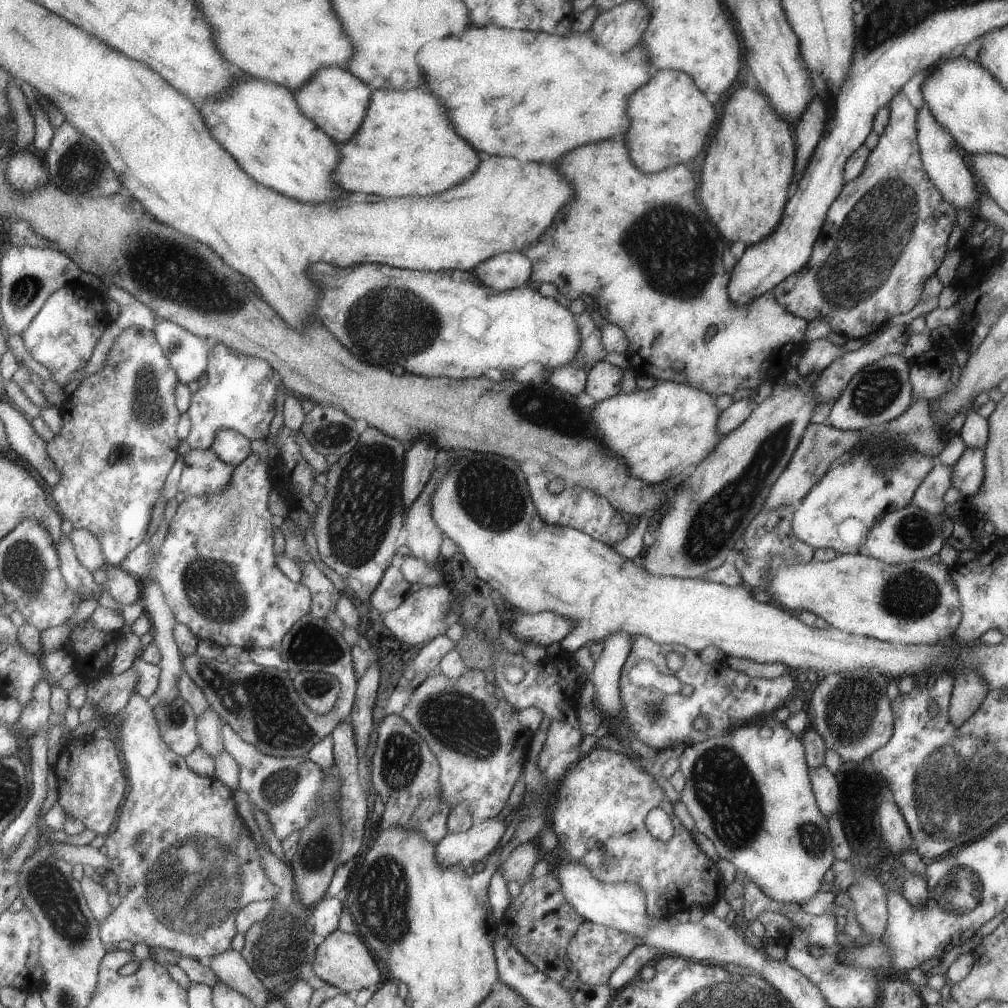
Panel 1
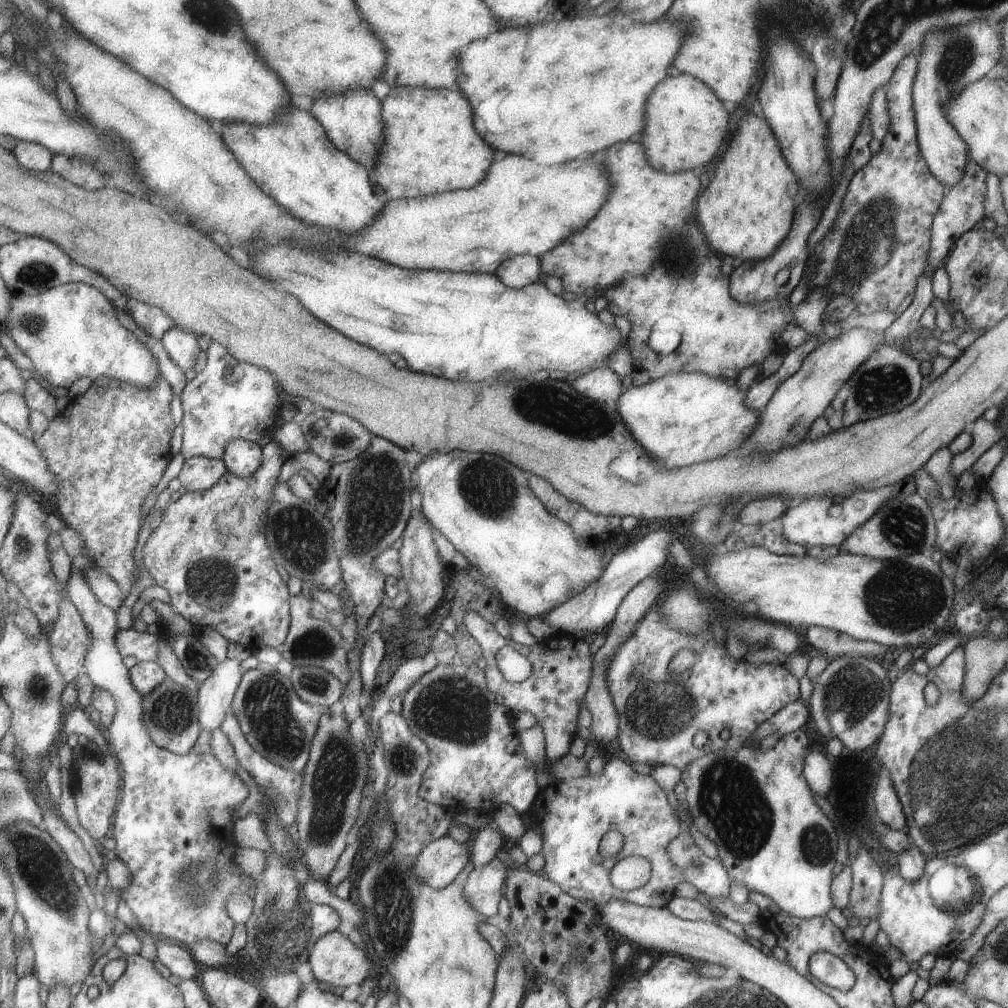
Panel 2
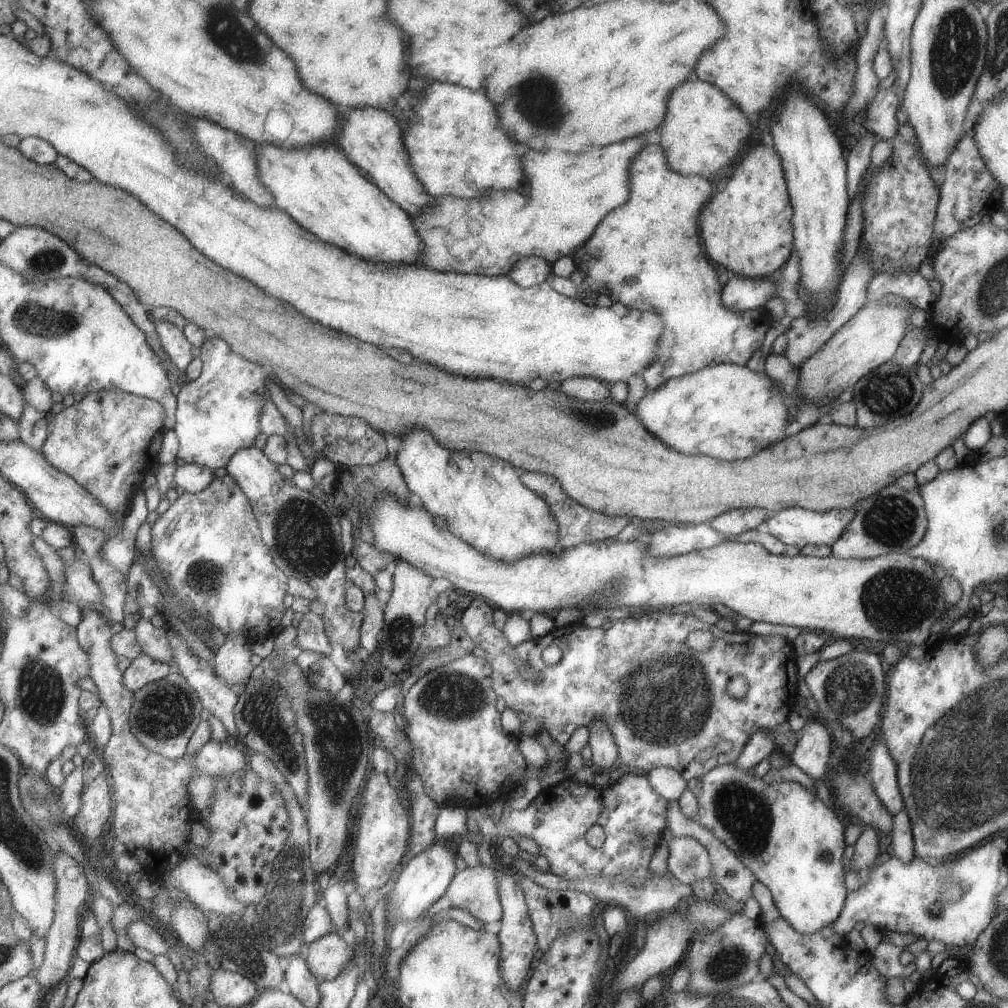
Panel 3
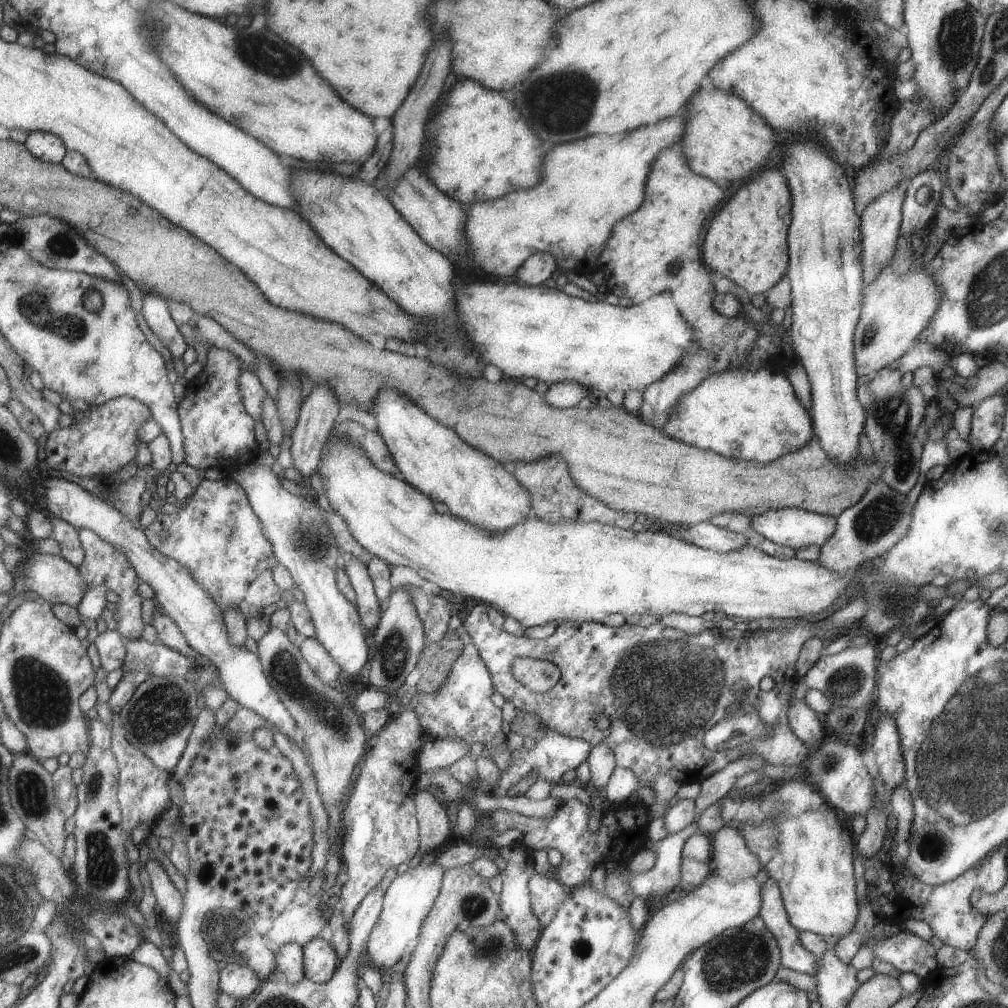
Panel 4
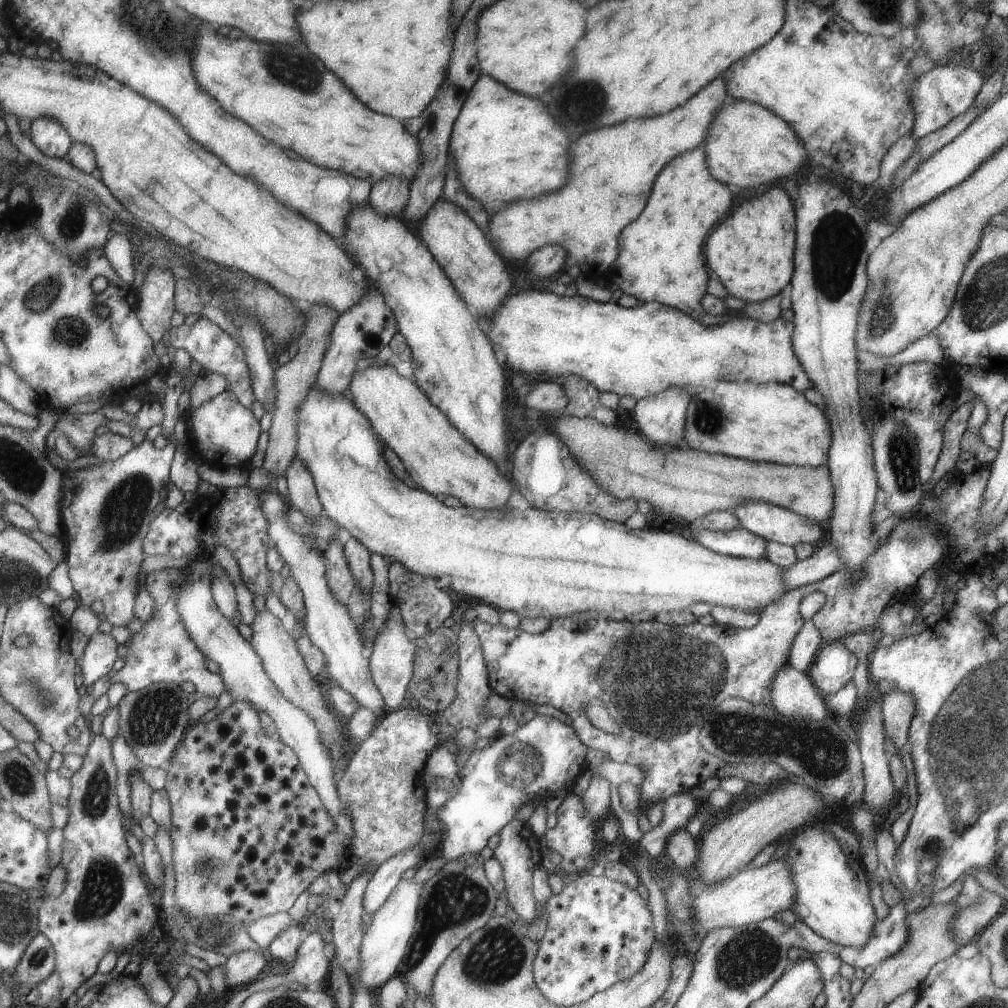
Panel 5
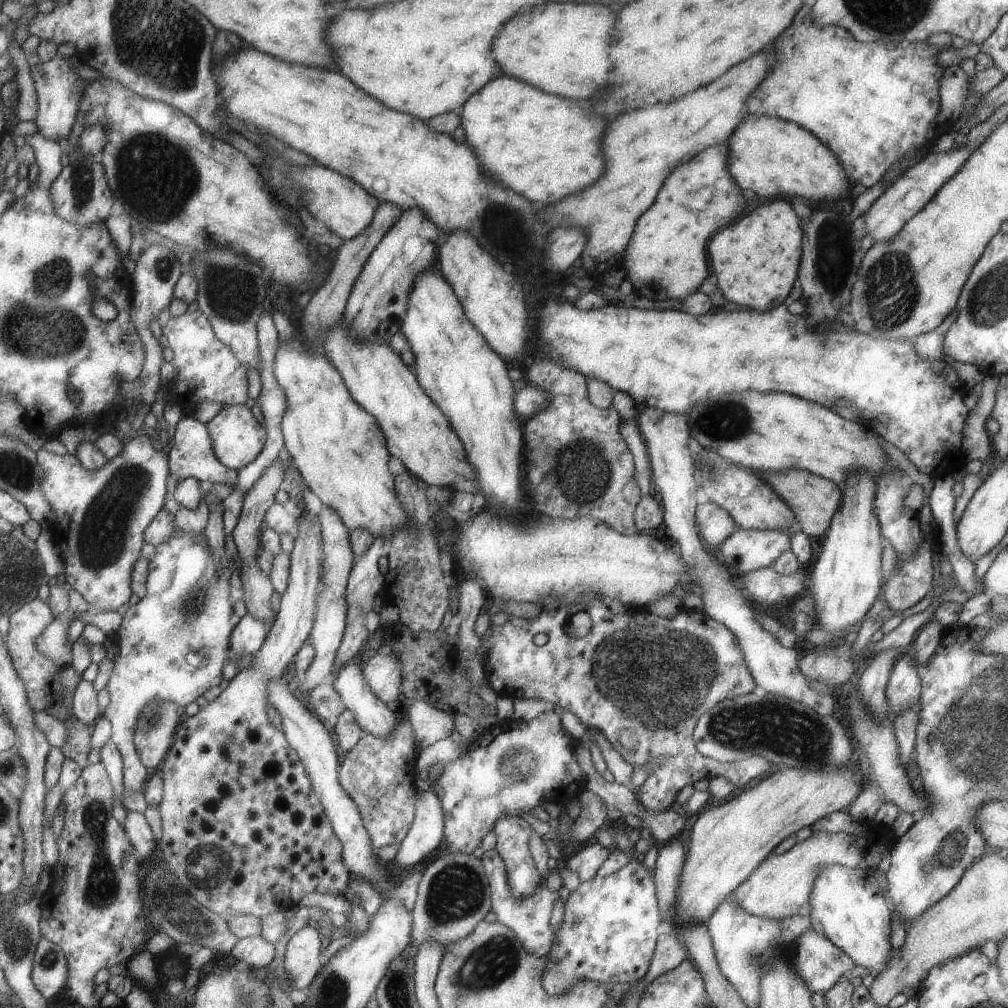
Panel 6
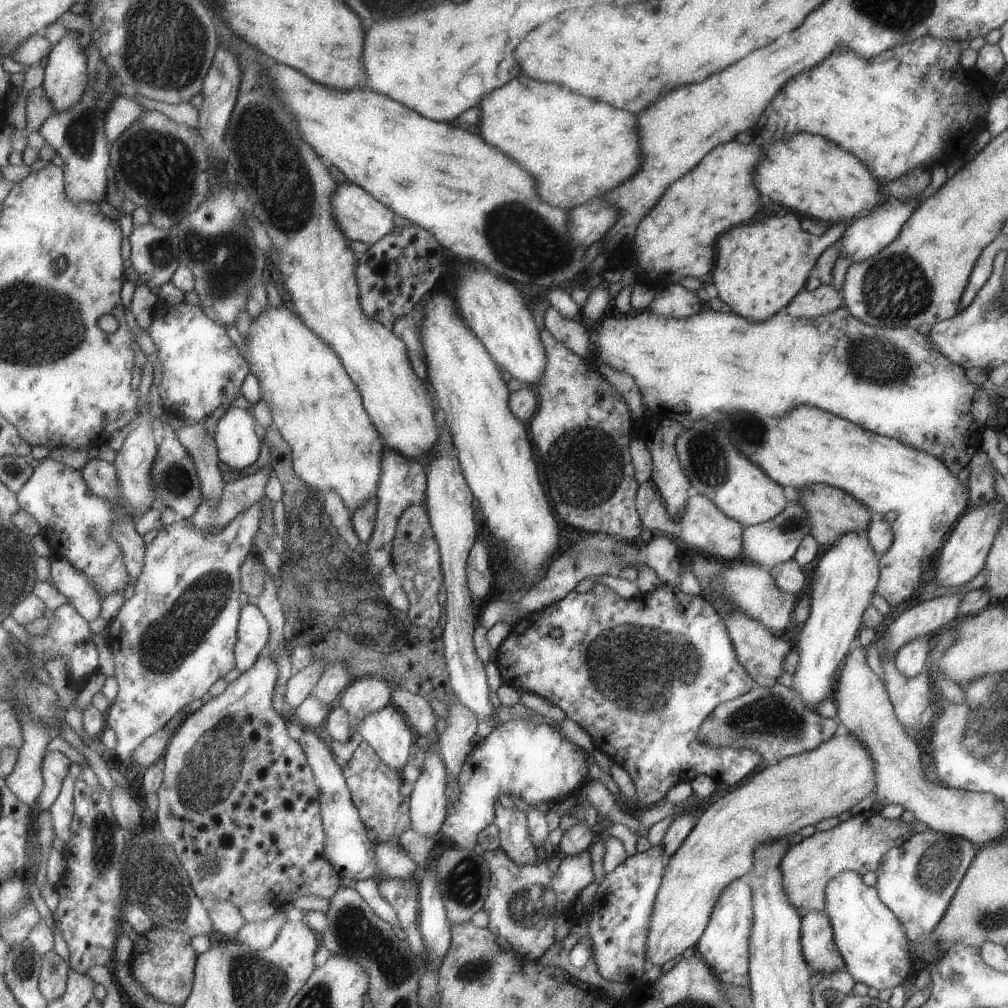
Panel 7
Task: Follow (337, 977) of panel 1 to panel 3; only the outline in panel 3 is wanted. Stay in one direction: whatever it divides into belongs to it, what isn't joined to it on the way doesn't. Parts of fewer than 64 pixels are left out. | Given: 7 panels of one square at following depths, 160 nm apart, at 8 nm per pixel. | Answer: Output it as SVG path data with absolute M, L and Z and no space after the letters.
M331 931L307 945L305 957L312 973L320 981L329 982L335 980L352 960L352 948L348 939Z

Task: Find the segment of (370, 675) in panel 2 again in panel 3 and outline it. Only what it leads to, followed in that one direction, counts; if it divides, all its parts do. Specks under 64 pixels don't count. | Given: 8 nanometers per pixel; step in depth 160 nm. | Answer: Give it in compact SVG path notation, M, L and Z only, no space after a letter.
M364 595L364 617L360 624L358 644L363 650L363 656L368 657L378 652L378 639L380 630L384 625L384 616L377 606L375 595Z

